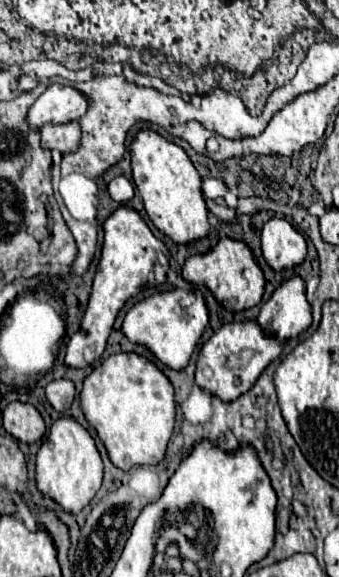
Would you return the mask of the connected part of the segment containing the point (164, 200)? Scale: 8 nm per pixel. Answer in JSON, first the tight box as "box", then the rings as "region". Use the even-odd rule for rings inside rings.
{"box":[131,130,211,244],"region":[[[141,130],[131,144],[131,168],[147,216],[157,230],[177,244],[189,244],[209,234],[211,226],[207,220],[201,176],[181,146],[169,142],[153,130]]]}

